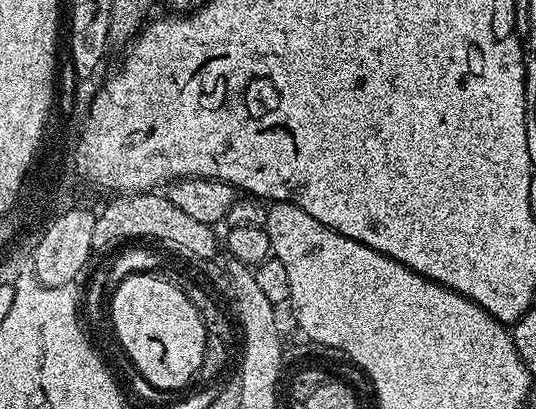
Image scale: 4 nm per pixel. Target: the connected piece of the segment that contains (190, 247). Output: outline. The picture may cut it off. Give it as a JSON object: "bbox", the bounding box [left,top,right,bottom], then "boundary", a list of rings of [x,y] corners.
{"bbox":[93,192,219,259],"boundary":[[[146,192],[144,194],[122,194],[114,197],[114,202],[109,202],[102,208],[101,214],[95,217],[95,232],[93,233],[94,247],[101,246],[117,246],[128,243],[128,238],[150,238],[150,243],[159,244],[162,242],[169,250],[178,250],[181,254],[194,254],[194,259],[213,258],[217,254],[217,242],[219,246],[219,234],[217,238],[217,230],[214,227],[202,224],[199,220],[194,220],[192,216],[187,216],[187,212],[183,212],[183,208],[179,208],[175,204],[171,204],[171,200],[161,192]]]}

